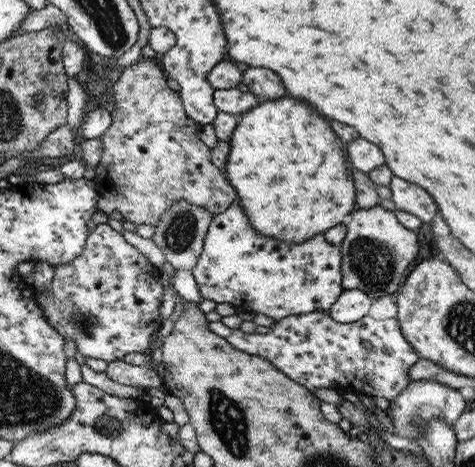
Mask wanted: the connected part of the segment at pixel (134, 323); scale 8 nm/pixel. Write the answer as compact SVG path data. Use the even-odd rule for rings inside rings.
M109 223L99 224L90 232L88 241L85 244L84 251L80 253L80 256L69 261L69 263L63 263L54 267L55 275L53 275L53 281L49 285L49 291L47 293L37 292L37 300L41 313L47 316L48 324L53 326L64 338L71 338L75 340L77 344L77 350L83 354L86 358L99 358L99 360L105 360L105 362L111 362L116 360L122 360L123 356L131 355L132 352L145 352L149 350L149 340L151 340L151 334L161 326L161 314L159 314L159 308L161 308L161 300L163 300L163 288L161 288L161 280L159 280L159 270L149 262L147 258L135 248L131 246L129 242L123 240L123 236L119 232L115 232Z

